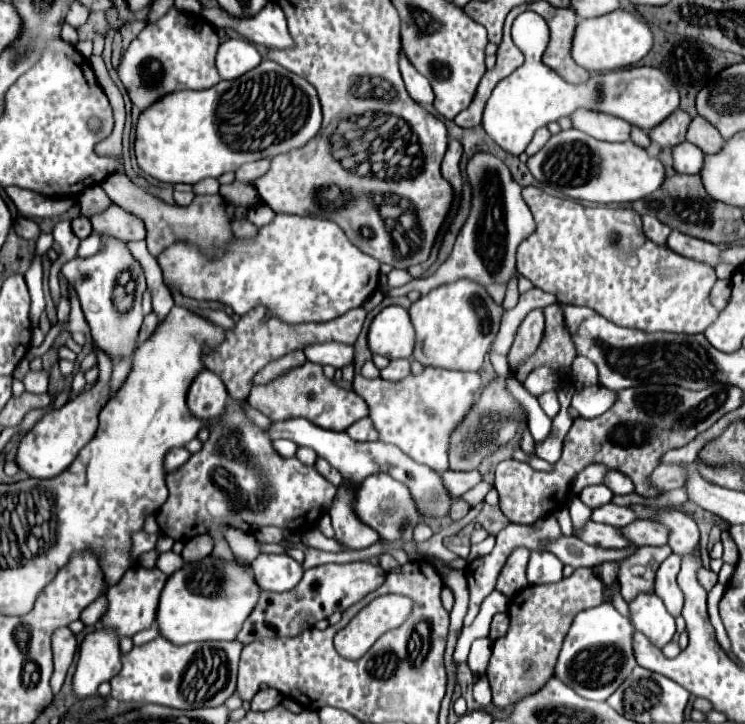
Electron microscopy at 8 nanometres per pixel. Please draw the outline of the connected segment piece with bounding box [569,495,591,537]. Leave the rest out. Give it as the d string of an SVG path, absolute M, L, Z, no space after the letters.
M575 495L573 501L569 503L569 514L573 523L574 535L577 537L578 532L582 529L583 523L589 521L589 515L591 515L591 509Z

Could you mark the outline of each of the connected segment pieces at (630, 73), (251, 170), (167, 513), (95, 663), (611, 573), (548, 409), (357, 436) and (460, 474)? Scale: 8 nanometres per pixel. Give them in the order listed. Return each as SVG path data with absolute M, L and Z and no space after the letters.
M525 11L517 17L511 27L511 37L525 55L525 63L497 83L485 105L481 123L485 133L499 147L513 155L519 156L519 153L525 151L527 143L539 127L545 127L559 117L571 115L577 107L621 117L643 131L653 129L675 109L679 109L679 93L675 85L657 67L627 67L609 73L597 73L591 75L589 81L583 85L571 85L563 81L555 71L541 63L541 55L549 37L549 27L533 11Z
M269 159L267 161L255 161L255 163L247 163L247 165L241 165L237 169L237 181L243 181L243 183L253 183L257 177L265 175L267 169L269 169Z
M231 401L221 413L219 421L209 427L209 439L203 443L203 447L189 457L187 465L181 465L179 469L167 473L169 499L155 515L161 533L169 535L175 541L187 541L207 533L215 545L211 557L223 557L223 561L231 561L235 555L227 551L227 541L219 531L221 527L255 531L263 525L277 525L293 533L305 533L307 529L315 527L319 517L325 513L325 507L337 493L337 487L321 477L315 467L307 467L299 459L279 457L271 445L271 437L267 437L267 433L257 427L247 417L247 413L243 413L243 403L245 401Z
M97 629L87 633L79 645L77 669L73 675L73 691L79 699L95 697L103 681L111 681L121 669L119 635L115 629Z
M613 561L613 563L603 563L603 565L597 565L593 567L593 573L605 583L605 601L611 603L613 599L613 585L617 581L617 573L619 573L619 563Z
M547 391L547 393L543 393L543 395L539 397L539 405L541 405L541 409L545 411L545 415L551 417L551 419L559 413L559 401L557 401L557 395L551 393L551 391Z
M363 417L359 421L355 421L349 429L347 429L349 437L355 439L355 441L377 441L379 435L377 435L377 429L373 425L373 421L369 417Z
M445 471L441 473L441 477L453 499L461 497L463 493L467 493L483 481L483 475L479 471Z

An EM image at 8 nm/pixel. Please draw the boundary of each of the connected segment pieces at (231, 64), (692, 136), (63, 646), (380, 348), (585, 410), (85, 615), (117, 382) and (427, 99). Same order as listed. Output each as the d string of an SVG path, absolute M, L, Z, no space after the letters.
M227 39L217 51L217 71L221 79L237 79L263 61L257 47L245 39Z
M699 115L689 123L685 139L689 143L697 145L703 153L717 153L725 143L725 139L719 135L719 131Z
M69 627L55 629L51 637L51 647L53 647L53 665L55 665L55 671L51 675L51 689L53 693L59 693L65 681L67 669L73 663L73 657L77 651L77 641L75 641L75 635L69 631Z
M389 305L377 313L369 327L367 343L373 355L389 359L409 359L415 343L415 329L407 309Z
M593 385L575 391L571 399L571 407L577 409L581 417L597 417L607 411L607 407L613 405L613 393L611 389L603 385Z
M103 591L91 605L87 605L87 609L83 609L83 613L81 613L79 619L83 621L83 625L95 627L103 619L105 611L107 611L107 597L105 597L105 591Z
M123 359L123 361L119 361L119 363L113 365L113 379L111 379L113 391L117 391L123 385L123 381L125 381L125 377L127 377L129 371L131 371L131 359Z
M399 53L399 69L401 69L401 77L405 81L405 87L409 91L409 95L419 103L419 105L431 105L433 103L433 89L429 85L429 81L409 63L409 59L405 57L405 53Z

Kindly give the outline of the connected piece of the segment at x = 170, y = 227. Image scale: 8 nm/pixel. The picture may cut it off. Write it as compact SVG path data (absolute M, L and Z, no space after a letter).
M113 173L107 177L107 181L101 183L103 191L109 195L109 199L123 207L125 211L137 215L143 219L147 225L147 249L153 257L159 257L159 253L167 247L171 247L175 241L191 241L191 245L199 245L205 253L219 249L225 241L231 241L233 231L231 231L231 221L227 217L227 203L221 195L195 195L191 205L179 207L179 205L169 205L151 193L139 189L127 175L123 173Z

